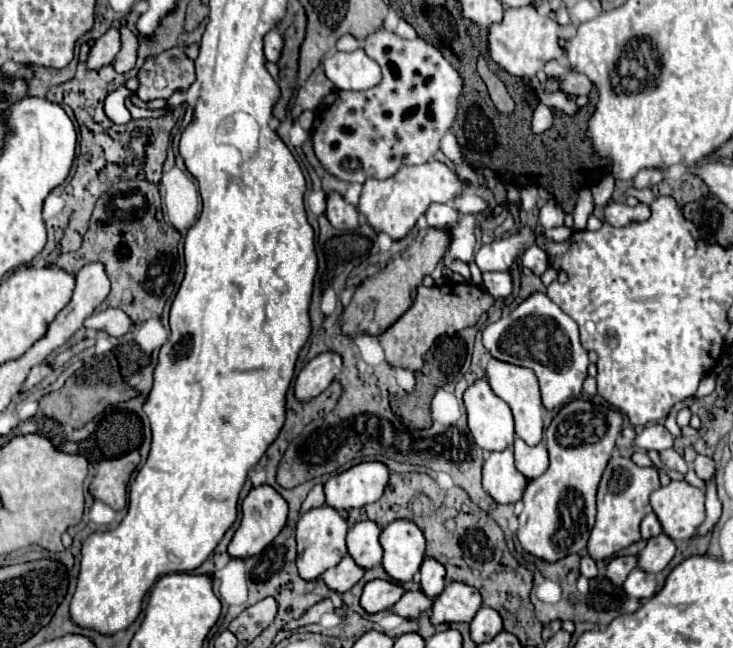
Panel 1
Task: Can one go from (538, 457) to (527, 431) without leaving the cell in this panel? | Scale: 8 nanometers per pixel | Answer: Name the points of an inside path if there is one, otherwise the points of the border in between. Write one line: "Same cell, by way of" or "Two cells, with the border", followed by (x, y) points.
Two cells, with the border (516, 437), (522, 439), (522, 441), (525, 441), (528, 445), (531, 446), (536, 446), (543, 442)

